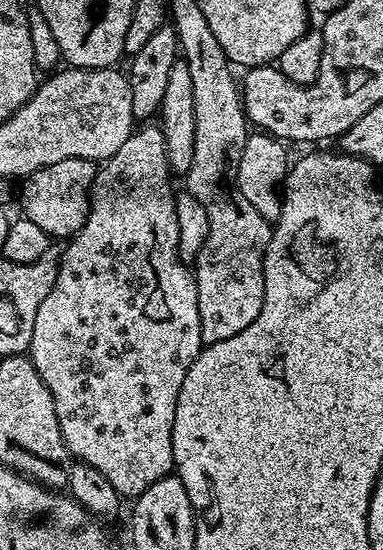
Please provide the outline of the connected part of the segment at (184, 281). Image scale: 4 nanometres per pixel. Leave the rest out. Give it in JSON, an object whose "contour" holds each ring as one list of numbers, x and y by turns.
{"contour":[[155,122,144,123,132,131,131,136,121,142,121,150,102,161,101,167,96,171,94,187,90,191,87,220,83,228,66,241,67,249,62,249,53,290,45,294,45,302,41,302,41,310,37,310,37,322,33,322,29,359,33,362,37,374,41,374,41,382,45,382,45,386,49,388,49,394,53,394,53,406,57,406,57,422,61,426,61,438,65,438,65,446,69,446,72,457,78,463,93,466,93,470,101,470,101,474,109,478,113,490,117,490,123,498,140,496,145,490,149,490,149,486,153,486,153,482,172,475,175,468,173,418,177,394,181,394,181,382,185,382,189,366,193,366,204,347,195,278,192,269,181,259,177,250,176,189,171,188,171,179,173,173,169,158,165,154,163,129]]}

